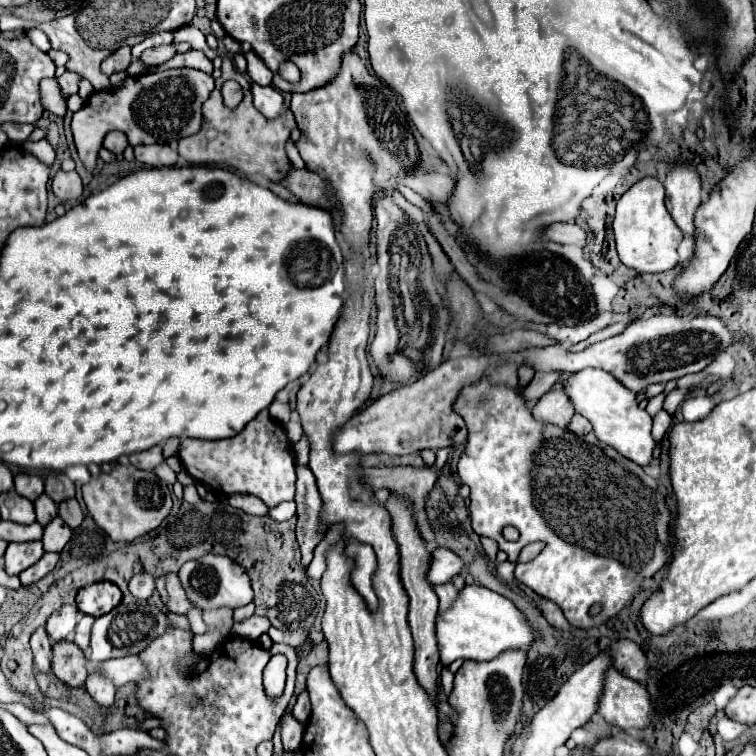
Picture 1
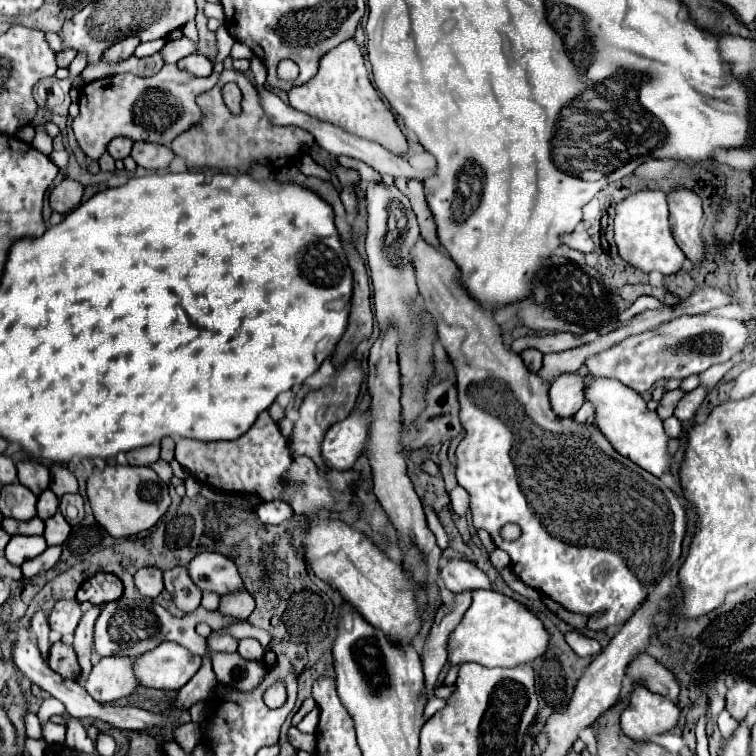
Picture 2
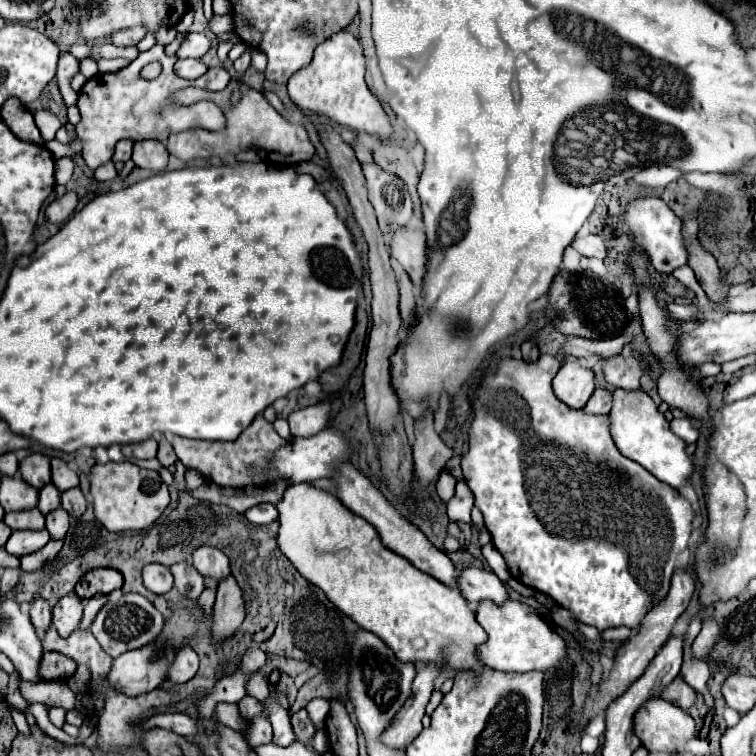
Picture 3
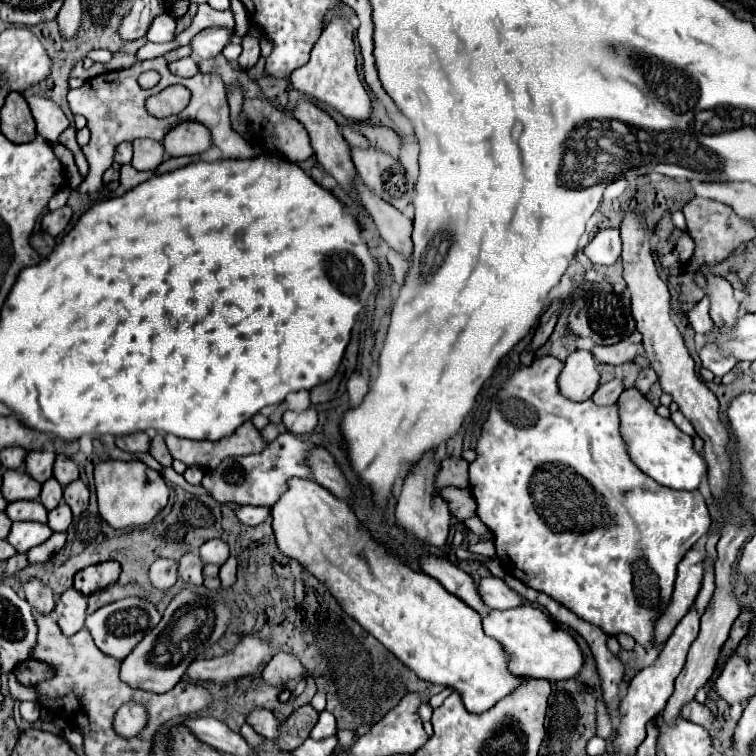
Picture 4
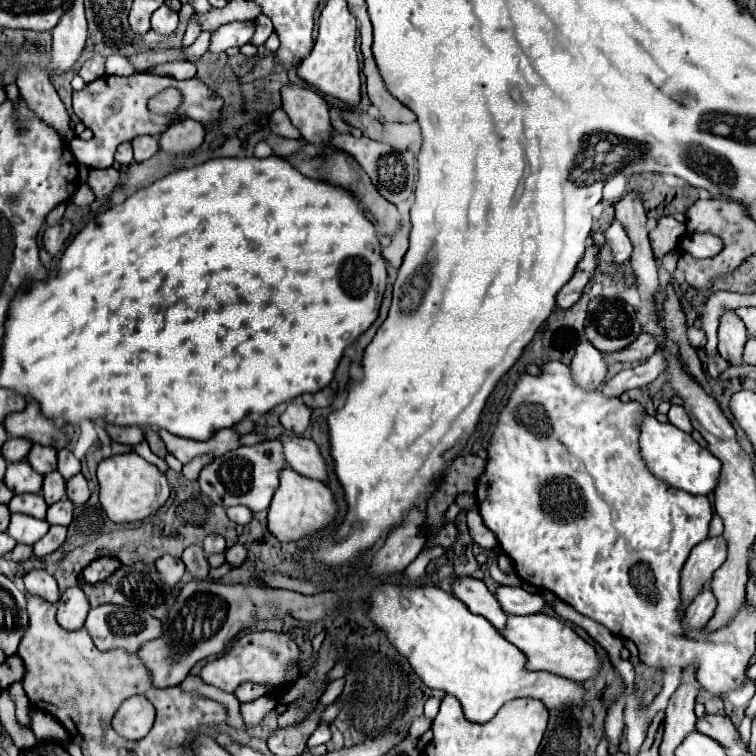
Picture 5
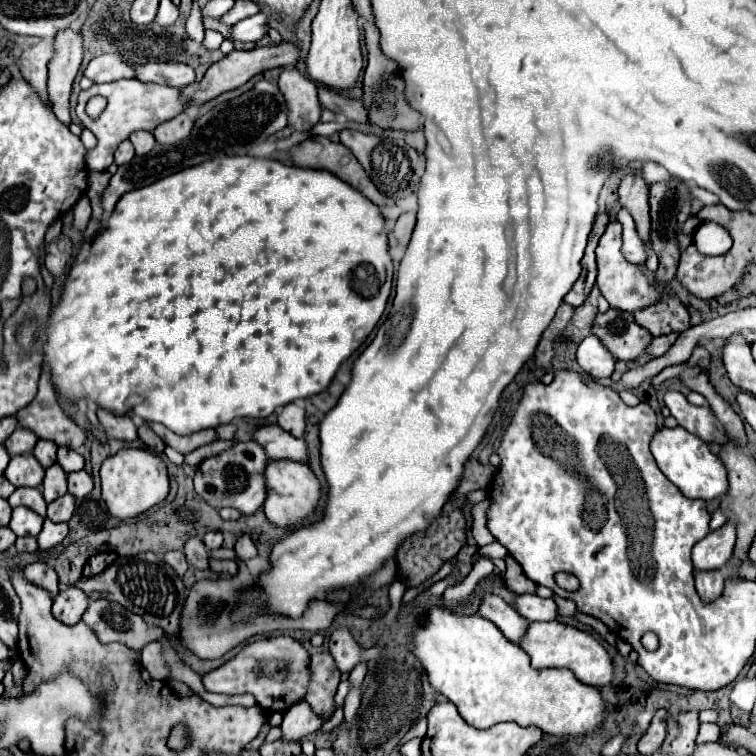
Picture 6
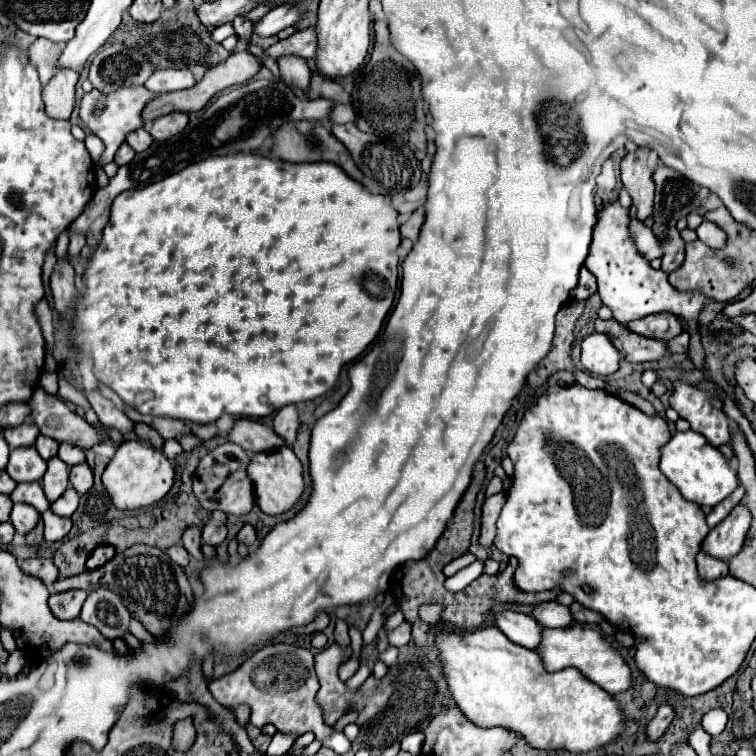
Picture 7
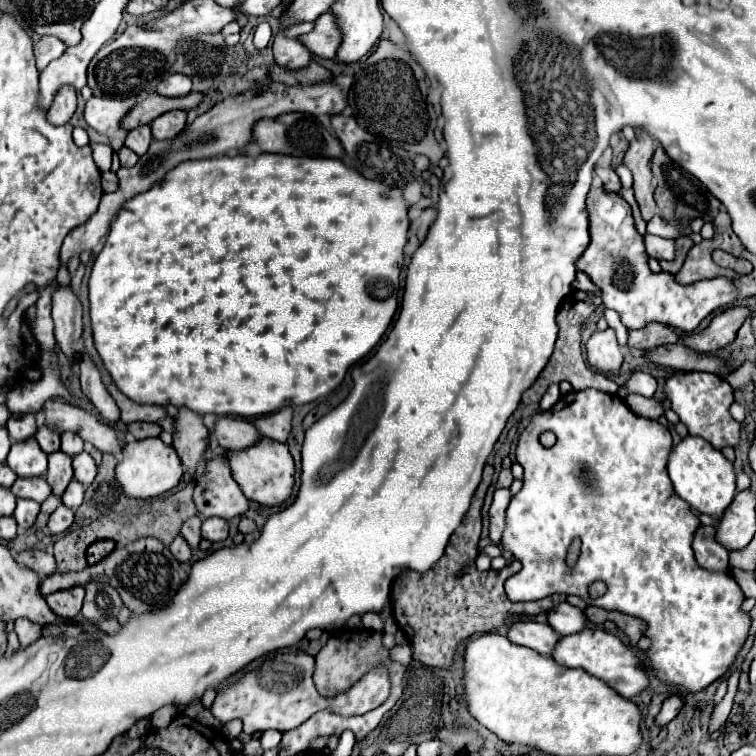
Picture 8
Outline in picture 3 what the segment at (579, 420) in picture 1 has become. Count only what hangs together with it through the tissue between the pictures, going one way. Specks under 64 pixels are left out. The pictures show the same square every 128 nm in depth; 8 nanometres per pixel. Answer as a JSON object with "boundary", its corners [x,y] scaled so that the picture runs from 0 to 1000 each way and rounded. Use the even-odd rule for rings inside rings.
{"boundary":[[[802,513],[786,516],[783,526],[772,537],[772,542],[780,548],[804,548],[807,540],[810,540],[810,516],[802,516]]]}

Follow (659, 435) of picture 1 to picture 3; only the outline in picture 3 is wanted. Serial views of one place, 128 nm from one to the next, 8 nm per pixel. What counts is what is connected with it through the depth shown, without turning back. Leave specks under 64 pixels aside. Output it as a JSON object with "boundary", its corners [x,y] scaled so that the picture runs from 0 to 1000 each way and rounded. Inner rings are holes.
{"boundary":[[[892,553],[892,556],[886,558],[886,566],[889,566],[889,571],[892,571],[894,577],[899,577],[902,582],[907,582],[910,587],[921,585],[923,577],[926,577],[926,571],[915,563],[915,558],[913,558],[910,553]]]}

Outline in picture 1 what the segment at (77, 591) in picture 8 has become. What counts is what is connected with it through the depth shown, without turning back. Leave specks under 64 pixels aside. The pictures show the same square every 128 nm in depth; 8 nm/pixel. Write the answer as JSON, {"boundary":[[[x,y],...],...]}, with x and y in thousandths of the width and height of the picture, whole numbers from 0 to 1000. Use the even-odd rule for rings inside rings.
{"boundary":[[[87,799],[87,802],[82,802],[79,807],[74,807],[63,817],[61,833],[63,833],[63,839],[66,839],[69,847],[74,847],[74,849],[77,847],[87,847],[87,844],[95,841],[103,820],[106,820],[106,807],[101,802],[95,802],[95,799]]]}

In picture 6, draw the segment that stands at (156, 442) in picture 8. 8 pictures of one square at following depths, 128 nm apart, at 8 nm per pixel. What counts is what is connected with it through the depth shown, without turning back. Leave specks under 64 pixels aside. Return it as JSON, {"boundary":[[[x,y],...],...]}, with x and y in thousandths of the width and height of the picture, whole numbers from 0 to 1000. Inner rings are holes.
{"boundary":[[[161,593],[151,603],[140,606],[132,619],[132,632],[135,659],[143,669],[143,677],[159,688],[193,677],[196,672],[212,667],[225,651],[225,635],[217,608],[190,593]]]}

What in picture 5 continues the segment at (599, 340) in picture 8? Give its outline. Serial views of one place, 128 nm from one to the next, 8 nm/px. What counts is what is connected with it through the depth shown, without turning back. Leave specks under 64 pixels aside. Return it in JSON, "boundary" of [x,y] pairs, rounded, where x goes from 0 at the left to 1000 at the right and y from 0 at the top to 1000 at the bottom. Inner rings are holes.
{"boundary":[[[778,450],[762,460],[762,468],[754,481],[757,500],[770,513],[791,513],[802,495],[804,495],[804,479],[796,466],[791,466]]]}

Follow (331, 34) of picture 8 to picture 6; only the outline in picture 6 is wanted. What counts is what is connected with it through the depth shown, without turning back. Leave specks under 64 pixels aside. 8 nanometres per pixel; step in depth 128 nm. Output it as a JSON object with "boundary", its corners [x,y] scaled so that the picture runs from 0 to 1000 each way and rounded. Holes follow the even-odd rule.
{"boundary":[[[373,56],[373,58],[360,58],[360,61],[339,61],[336,66],[307,66],[291,82],[283,82],[265,108],[257,108],[257,111],[241,116],[241,130],[246,132],[249,140],[270,138],[275,132],[291,127],[294,122],[302,122],[302,119],[310,119],[310,116],[325,111],[333,101],[347,98],[347,95],[352,95],[357,90],[389,87],[394,82],[394,77],[397,77],[397,63],[394,63],[392,56]]]}

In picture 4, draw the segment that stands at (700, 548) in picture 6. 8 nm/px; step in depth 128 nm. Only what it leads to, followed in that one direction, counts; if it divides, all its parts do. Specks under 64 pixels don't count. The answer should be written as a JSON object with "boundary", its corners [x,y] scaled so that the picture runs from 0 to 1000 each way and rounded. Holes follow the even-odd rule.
{"boundary":[[[923,725],[910,728],[907,735],[899,741],[889,796],[886,796],[884,807],[868,823],[868,852],[878,852],[878,847],[884,847],[884,841],[889,839],[894,825],[902,820],[902,815],[918,799],[918,794],[926,783],[926,775],[929,775],[931,754],[934,754],[931,743],[934,743],[934,730],[923,728]]]}

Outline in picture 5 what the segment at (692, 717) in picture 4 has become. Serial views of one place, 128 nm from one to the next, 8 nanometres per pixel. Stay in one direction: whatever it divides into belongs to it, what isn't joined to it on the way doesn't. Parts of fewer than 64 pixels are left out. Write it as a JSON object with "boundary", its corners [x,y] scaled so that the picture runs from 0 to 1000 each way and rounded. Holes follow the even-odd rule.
{"boundary":[[[934,944],[931,950],[923,952],[921,966],[929,968],[929,971],[934,971],[934,974],[939,974],[939,976],[944,976],[947,981],[952,981],[960,989],[981,981],[979,968],[974,966],[974,960],[968,958],[968,952],[963,947],[942,947],[942,944]]]}

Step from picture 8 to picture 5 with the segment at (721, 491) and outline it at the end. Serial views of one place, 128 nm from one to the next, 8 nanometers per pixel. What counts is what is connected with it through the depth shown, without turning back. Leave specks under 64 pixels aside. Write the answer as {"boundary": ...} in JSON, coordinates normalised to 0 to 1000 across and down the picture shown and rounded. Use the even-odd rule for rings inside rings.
{"boundary":[[[854,548],[847,563],[847,601],[860,624],[892,646],[929,656],[937,656],[947,648],[952,632],[952,608],[947,608],[947,603],[929,593],[913,574],[897,569],[889,561],[873,561],[865,550]]]}

